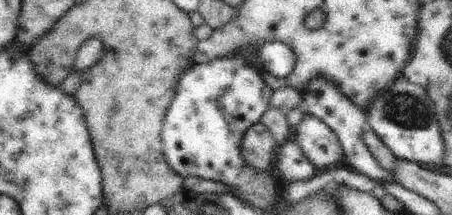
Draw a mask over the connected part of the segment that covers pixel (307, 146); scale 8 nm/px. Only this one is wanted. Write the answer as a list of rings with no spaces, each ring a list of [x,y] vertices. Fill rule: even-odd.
[[[305,114],[303,121],[293,130],[293,136],[295,141],[300,145],[302,152],[306,155],[306,158],[308,158],[319,171],[320,169],[333,168],[343,163],[343,148],[336,133],[314,115]]]

